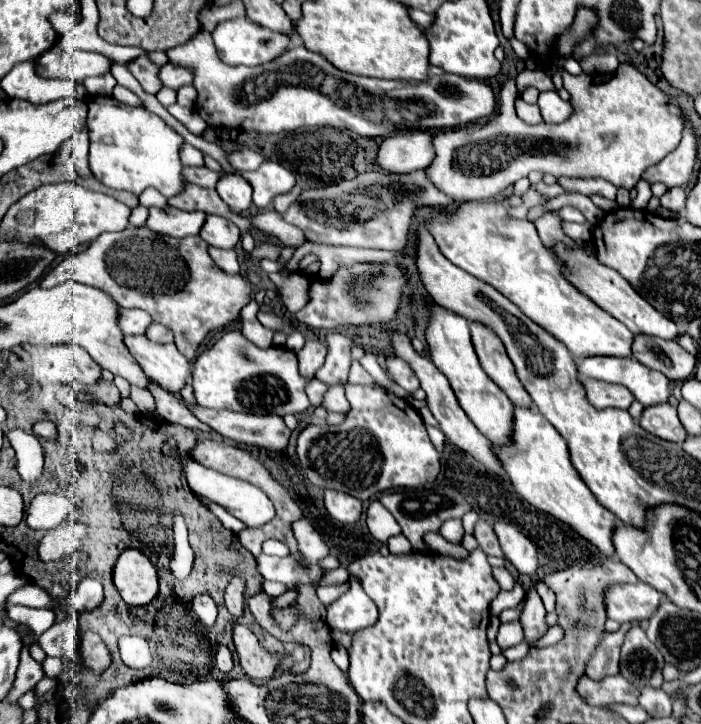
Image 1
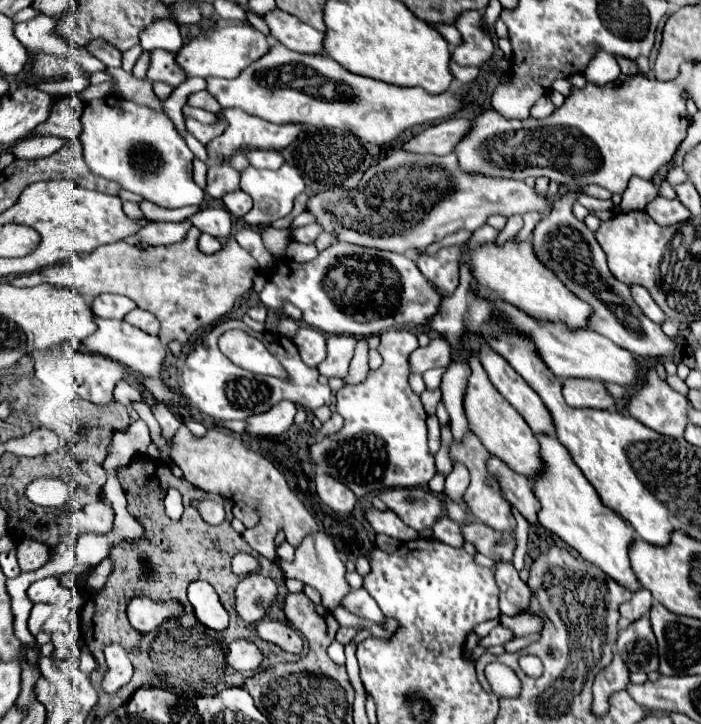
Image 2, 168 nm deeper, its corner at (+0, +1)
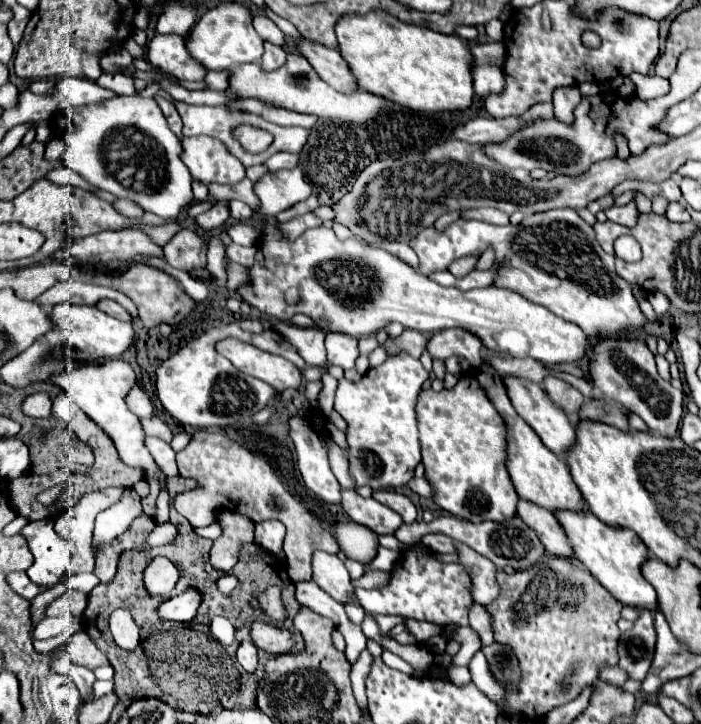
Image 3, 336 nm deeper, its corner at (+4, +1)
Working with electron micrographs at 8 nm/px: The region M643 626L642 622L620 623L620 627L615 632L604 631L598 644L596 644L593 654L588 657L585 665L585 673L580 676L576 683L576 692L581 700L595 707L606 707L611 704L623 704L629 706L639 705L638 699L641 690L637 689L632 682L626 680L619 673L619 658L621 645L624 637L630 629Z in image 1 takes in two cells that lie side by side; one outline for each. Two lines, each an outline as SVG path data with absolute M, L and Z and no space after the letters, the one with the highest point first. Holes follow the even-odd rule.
M642 622L620 623L615 632L604 631L593 654L588 657L585 674L592 680L601 680L606 676L619 674L619 658L624 637L630 629L643 626Z
M583 673L576 683L576 692L581 700L595 707L606 707L611 704L629 706L639 705L641 690L621 674L606 676L601 680L592 680Z

